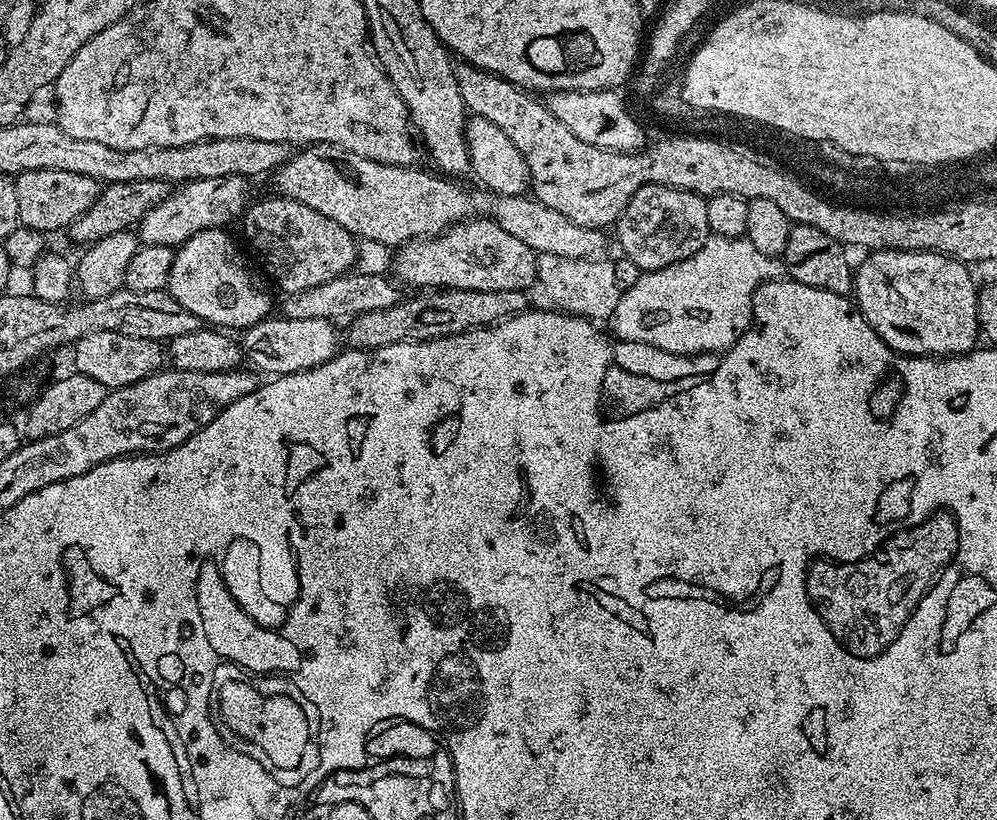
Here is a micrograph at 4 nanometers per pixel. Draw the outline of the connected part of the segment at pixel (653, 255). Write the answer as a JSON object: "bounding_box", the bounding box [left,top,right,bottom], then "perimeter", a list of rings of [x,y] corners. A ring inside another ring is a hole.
{"bounding_box":[614,184,711,272],"perimeter":[[[647,184],[642,186],[626,202],[626,210],[617,218],[614,231],[616,240],[620,243],[623,259],[634,262],[641,272],[653,272],[662,270],[662,266],[670,266],[674,262],[682,262],[690,258],[690,254],[698,254],[702,246],[708,241],[711,233],[709,215],[707,214],[708,200],[705,197],[694,194],[690,190],[682,190],[674,186],[662,186],[661,184]]]}

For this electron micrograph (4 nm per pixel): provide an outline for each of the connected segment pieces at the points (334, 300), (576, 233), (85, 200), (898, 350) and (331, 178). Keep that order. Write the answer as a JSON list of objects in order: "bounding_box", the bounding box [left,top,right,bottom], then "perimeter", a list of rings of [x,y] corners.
[{"bounding_box":[278,270,402,322],"perimeter":[[[349,270],[338,278],[330,278],[330,282],[322,282],[322,286],[310,286],[310,290],[287,293],[281,304],[279,301],[278,312],[286,318],[318,318],[333,322],[341,322],[340,320],[348,322],[354,316],[370,314],[370,310],[386,310],[394,306],[402,298],[402,292],[399,290],[401,291],[397,281],[387,275],[362,274]]]},{"bounding_box":[484,194,605,259],"perimeter":[[[531,194],[523,196],[485,195],[484,208],[489,217],[496,221],[502,230],[514,234],[514,238],[526,242],[536,253],[562,255],[566,258],[586,259],[599,257],[604,248],[605,233],[598,228],[578,226],[578,222],[570,222],[566,214],[558,214],[550,206],[546,206]]]},{"bounding_box":[15,170,102,234],"perimeter":[[[26,170],[15,177],[18,190],[18,218],[25,228],[33,228],[45,234],[67,230],[98,198],[102,187],[100,181],[88,178],[86,174],[70,174],[70,170]]]},{"bounding_box":[854,252,980,358],"perimeter":[[[924,252],[924,274],[920,278],[910,280],[910,290],[888,290],[886,284],[878,284],[884,282],[886,278],[880,276],[872,276],[872,274],[854,274],[854,303],[859,308],[861,314],[866,318],[866,322],[878,334],[878,338],[882,338],[882,342],[886,342],[886,346],[892,348],[893,353],[901,356],[935,356],[943,358],[945,356],[963,356],[965,352],[972,351],[977,347],[980,331],[980,301],[978,299],[978,284],[972,279],[972,273],[969,265],[962,260],[955,260],[953,256],[945,256],[942,252]]]},{"bounding_box":[270,144,473,246],"perimeter":[[[313,144],[301,147],[284,164],[278,166],[276,171],[271,173],[270,181],[272,180],[276,187],[273,189],[279,195],[294,202],[302,202],[302,206],[310,206],[310,210],[326,214],[326,218],[334,218],[338,226],[342,226],[360,240],[399,246],[411,240],[420,240],[423,236],[436,236],[473,215],[472,200],[456,185],[459,183],[435,171],[427,171],[423,172],[420,166],[374,162],[332,144]]]}]

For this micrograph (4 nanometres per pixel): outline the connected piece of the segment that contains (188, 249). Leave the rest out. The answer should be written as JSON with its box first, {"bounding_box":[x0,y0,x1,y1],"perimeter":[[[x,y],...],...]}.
{"bounding_box":[166,228,274,330],"perimeter":[[[224,228],[202,230],[175,249],[166,291],[205,325],[243,330],[273,315],[274,300],[272,304],[271,294],[260,285],[247,258],[226,233]]]}

